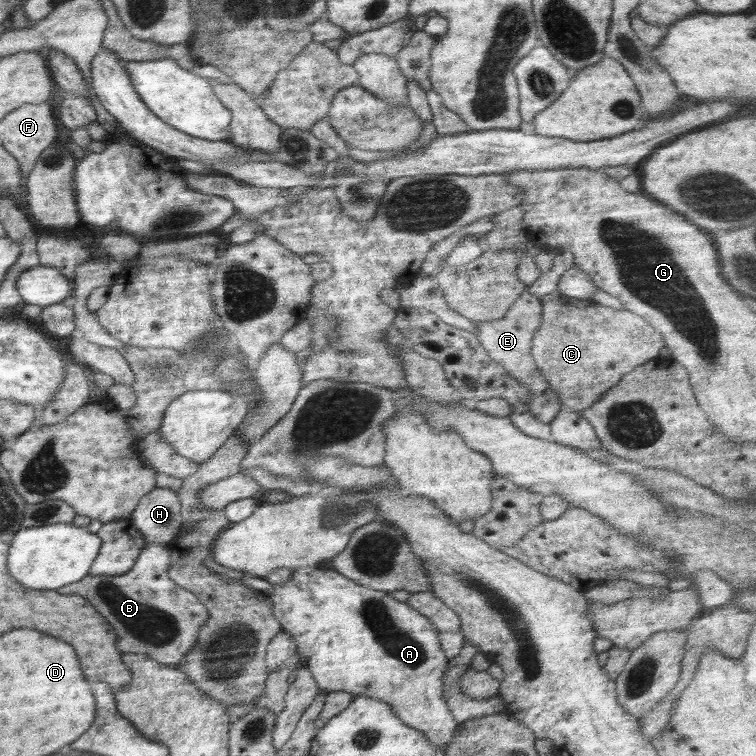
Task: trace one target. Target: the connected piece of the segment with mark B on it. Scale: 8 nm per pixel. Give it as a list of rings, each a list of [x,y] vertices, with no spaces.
[[[148,544],[140,551],[134,567],[121,576],[86,575],[78,582],[60,587],[57,591],[63,595],[83,596],[116,631],[116,647],[123,653],[148,655],[161,665],[176,667],[184,659],[184,655],[194,647],[198,639],[200,627],[208,619],[207,608],[194,593],[177,585],[167,576],[170,563],[170,548],[162,544]]]

